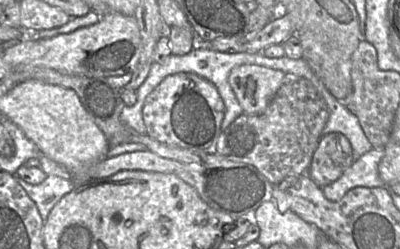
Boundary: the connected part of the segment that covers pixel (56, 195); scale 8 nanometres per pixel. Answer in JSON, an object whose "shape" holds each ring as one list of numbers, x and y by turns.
{"shape":[[47,175,45,180,33,185,18,178,18,183,35,202,42,220,45,222,52,208,67,193,71,192,75,182,70,177]]}

